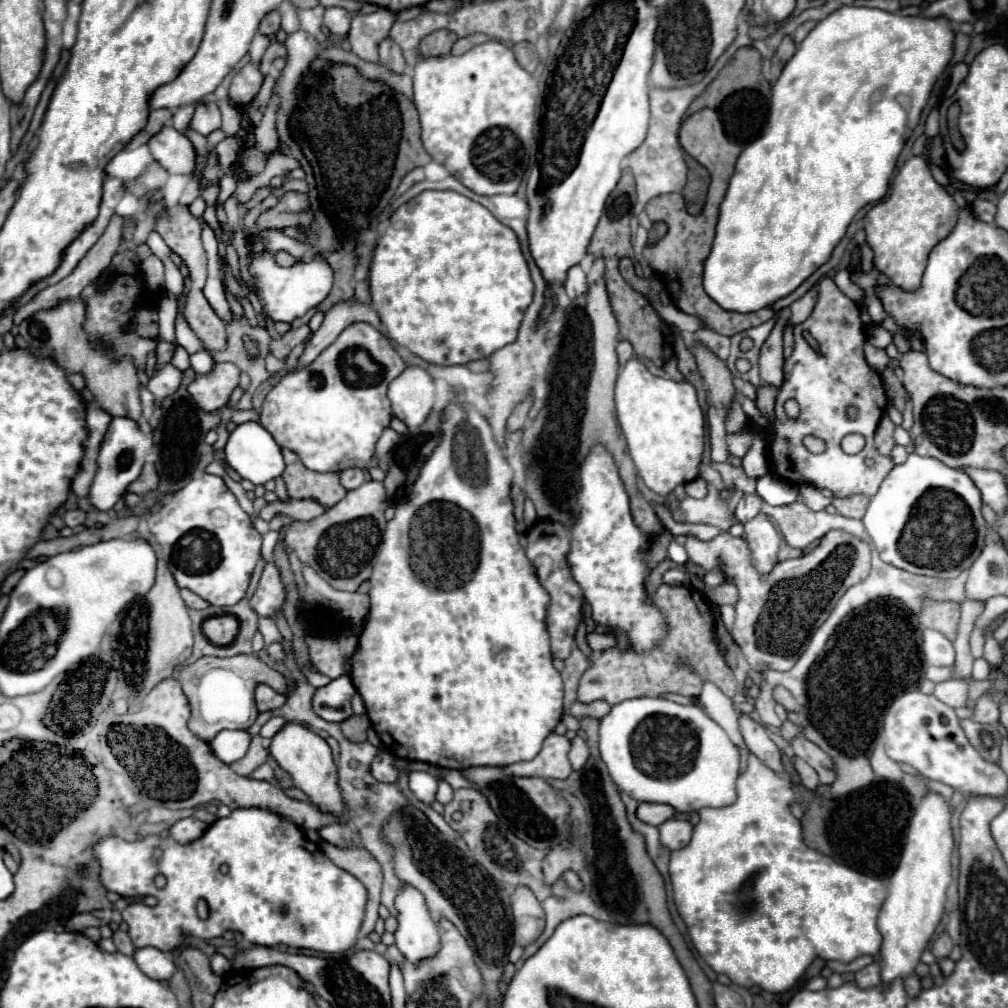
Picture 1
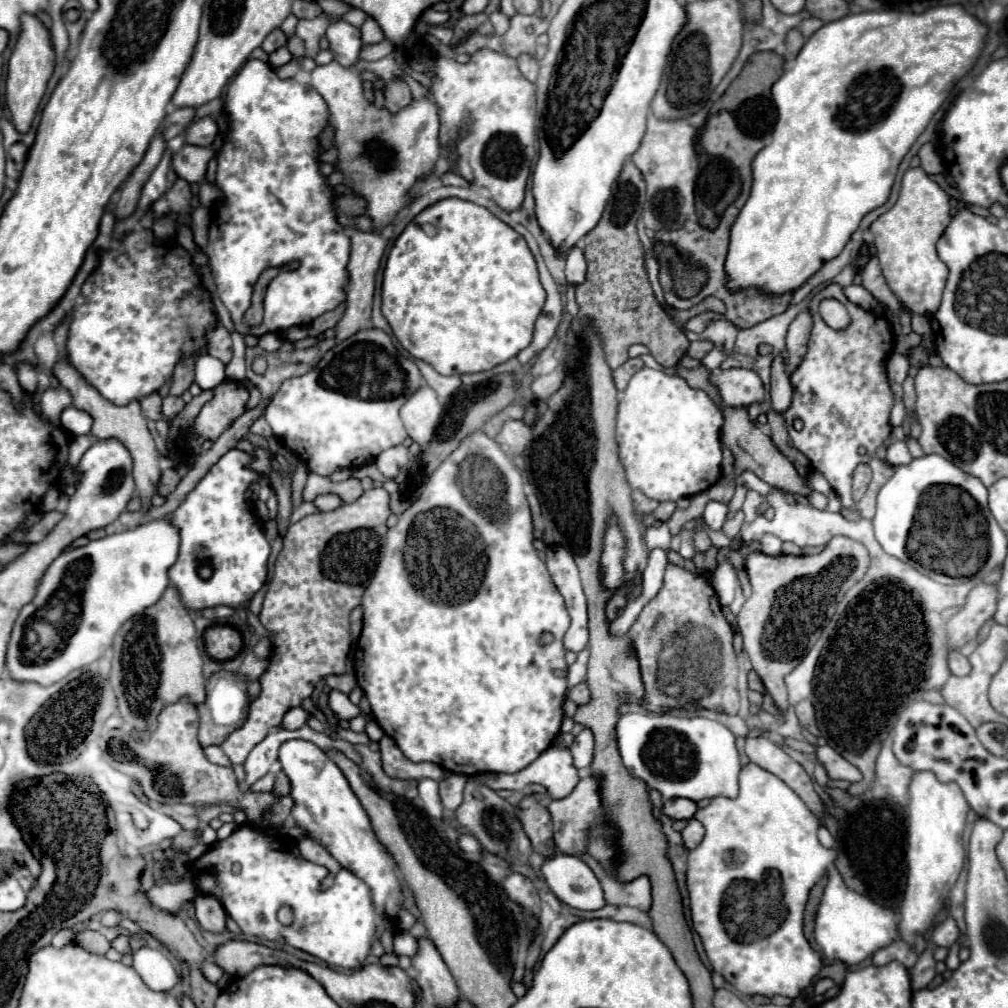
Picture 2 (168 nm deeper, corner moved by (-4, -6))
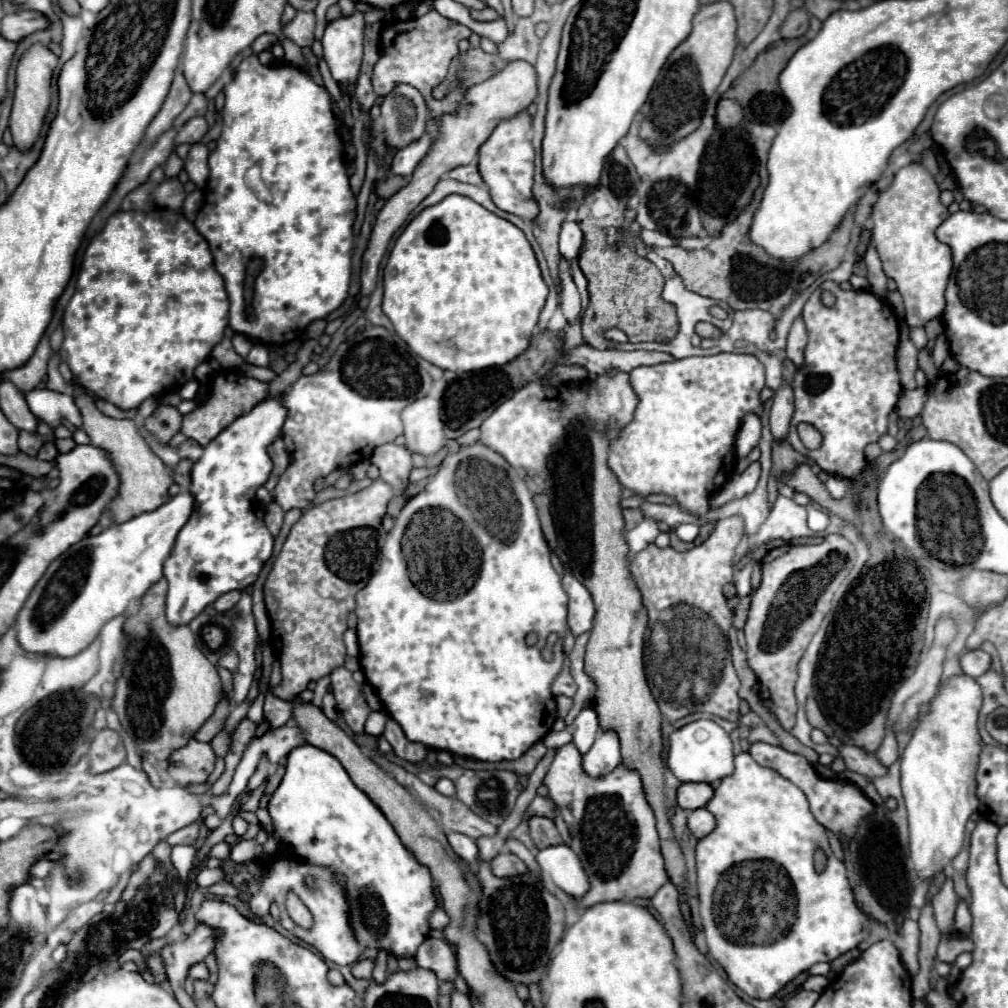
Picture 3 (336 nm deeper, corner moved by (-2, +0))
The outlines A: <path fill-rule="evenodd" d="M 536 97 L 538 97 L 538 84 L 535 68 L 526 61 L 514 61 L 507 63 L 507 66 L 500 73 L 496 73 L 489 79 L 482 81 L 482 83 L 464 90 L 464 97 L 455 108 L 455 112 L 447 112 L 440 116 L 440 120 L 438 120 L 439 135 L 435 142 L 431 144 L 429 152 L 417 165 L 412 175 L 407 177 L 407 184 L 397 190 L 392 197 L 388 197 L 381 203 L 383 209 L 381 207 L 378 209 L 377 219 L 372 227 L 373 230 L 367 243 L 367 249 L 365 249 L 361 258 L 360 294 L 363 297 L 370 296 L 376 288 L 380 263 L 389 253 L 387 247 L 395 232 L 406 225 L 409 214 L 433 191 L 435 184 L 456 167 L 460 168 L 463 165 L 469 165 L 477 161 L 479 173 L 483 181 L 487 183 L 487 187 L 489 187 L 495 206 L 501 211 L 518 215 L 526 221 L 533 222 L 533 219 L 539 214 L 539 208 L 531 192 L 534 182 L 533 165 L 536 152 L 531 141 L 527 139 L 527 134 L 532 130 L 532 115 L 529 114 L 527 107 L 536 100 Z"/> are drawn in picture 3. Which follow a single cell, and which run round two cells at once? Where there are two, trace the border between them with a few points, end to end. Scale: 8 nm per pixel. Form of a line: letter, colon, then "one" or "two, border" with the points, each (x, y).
A: two, border (526, 109), (523, 108), (513, 115), (501, 119), (494, 126), (480, 144), (477, 160)

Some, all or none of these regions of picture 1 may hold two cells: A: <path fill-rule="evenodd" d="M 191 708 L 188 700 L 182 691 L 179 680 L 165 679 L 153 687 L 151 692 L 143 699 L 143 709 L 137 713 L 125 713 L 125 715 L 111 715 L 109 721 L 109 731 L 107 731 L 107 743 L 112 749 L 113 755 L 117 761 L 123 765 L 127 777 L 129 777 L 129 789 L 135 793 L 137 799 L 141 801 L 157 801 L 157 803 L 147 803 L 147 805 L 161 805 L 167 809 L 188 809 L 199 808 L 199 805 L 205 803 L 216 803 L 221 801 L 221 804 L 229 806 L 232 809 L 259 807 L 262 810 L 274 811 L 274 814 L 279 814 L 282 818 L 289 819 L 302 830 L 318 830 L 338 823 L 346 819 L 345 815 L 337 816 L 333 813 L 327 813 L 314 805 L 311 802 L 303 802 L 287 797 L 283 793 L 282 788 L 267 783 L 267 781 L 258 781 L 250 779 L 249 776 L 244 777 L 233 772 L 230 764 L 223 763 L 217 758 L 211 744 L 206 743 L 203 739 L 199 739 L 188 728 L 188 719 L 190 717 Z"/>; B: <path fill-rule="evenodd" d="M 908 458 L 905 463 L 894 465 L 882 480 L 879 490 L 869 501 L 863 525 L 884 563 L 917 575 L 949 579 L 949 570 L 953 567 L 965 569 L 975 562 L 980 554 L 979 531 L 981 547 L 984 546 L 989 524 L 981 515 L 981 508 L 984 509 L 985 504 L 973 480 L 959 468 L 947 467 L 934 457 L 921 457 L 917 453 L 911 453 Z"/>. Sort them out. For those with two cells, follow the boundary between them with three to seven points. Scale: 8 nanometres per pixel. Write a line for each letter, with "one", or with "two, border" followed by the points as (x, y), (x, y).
A: one
B: one

